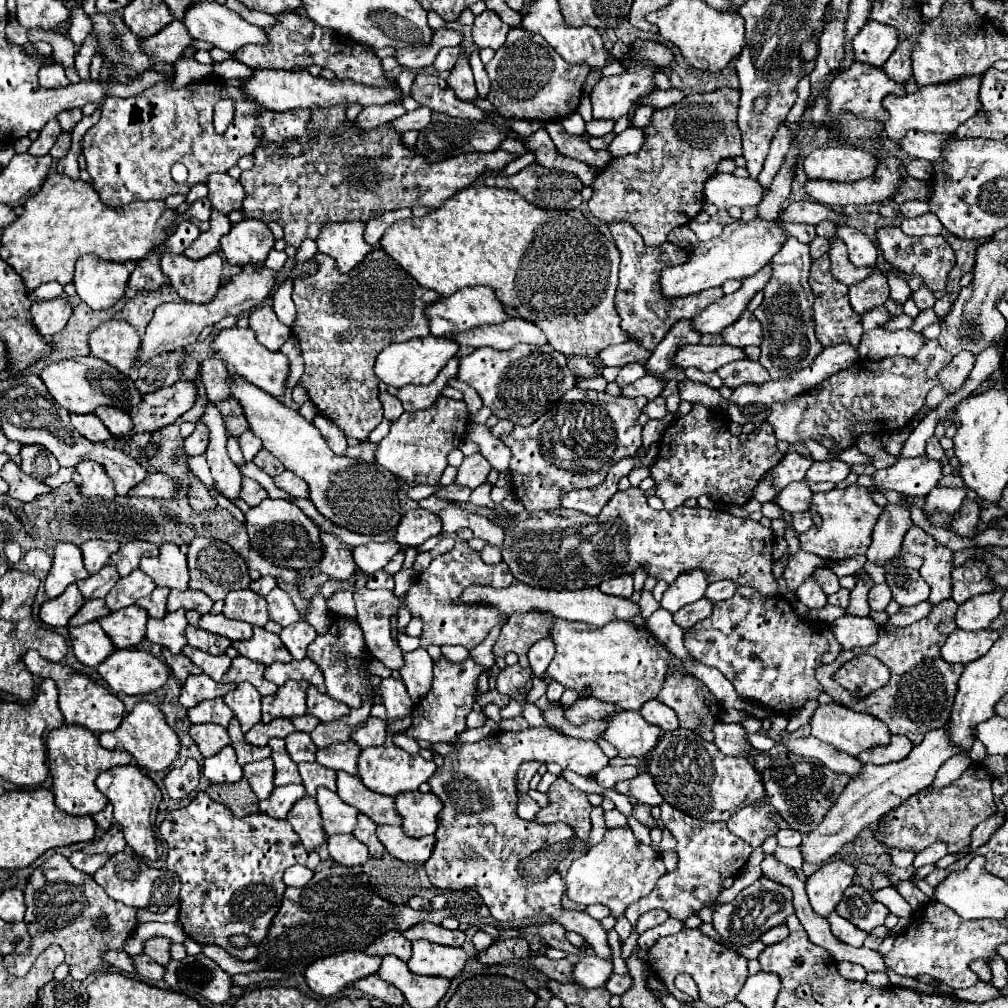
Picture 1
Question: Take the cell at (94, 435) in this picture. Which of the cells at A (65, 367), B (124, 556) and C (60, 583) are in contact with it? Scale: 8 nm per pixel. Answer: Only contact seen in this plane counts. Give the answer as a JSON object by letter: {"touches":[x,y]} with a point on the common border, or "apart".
{"A":{"touches":[81,414]},"B":"apart","C":"apart"}

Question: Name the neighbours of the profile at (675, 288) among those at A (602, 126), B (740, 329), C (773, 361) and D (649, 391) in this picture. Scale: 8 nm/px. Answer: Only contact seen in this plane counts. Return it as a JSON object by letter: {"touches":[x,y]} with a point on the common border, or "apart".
{"A":"apart","B":"apart","C":{"touches":[784,242]},"D":"apart"}

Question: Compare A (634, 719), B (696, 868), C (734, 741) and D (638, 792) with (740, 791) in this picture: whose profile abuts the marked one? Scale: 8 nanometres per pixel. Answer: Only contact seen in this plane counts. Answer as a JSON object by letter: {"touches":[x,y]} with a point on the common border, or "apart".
{"A":{"touches":[656,744]},"B":{"touches":[691,815]},"C":{"touches":[726,754]},"D":{"touches":[654,784]}}

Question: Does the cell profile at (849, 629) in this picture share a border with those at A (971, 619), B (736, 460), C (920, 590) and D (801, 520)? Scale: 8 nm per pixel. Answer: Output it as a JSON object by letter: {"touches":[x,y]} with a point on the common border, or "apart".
{"A":"apart","B":"apart","C":"apart","D":"apart"}

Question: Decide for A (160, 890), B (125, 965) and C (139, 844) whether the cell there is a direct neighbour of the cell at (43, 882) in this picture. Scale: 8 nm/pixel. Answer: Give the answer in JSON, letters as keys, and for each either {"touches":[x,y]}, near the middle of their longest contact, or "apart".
{"A":{"touches":[110,896]},"B":{"touches":[107,951]},"C":"apart"}

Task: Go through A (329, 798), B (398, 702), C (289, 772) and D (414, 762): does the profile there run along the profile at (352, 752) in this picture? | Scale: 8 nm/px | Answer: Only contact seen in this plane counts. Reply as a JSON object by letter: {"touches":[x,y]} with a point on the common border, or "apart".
{"A":"apart","B":"apart","C":"apart","D":{"touches":[357,763]}}

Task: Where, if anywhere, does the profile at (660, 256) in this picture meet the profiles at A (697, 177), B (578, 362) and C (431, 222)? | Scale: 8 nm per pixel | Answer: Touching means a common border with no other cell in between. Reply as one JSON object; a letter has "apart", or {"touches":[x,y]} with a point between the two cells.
{"A":{"touches":[637,232]},"B":"apart","C":{"touches":[616,290]}}

